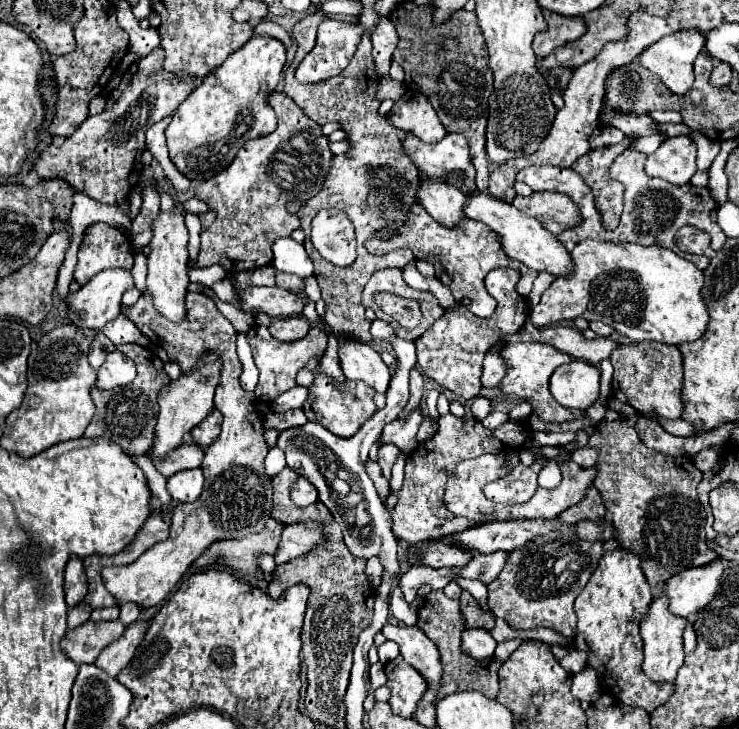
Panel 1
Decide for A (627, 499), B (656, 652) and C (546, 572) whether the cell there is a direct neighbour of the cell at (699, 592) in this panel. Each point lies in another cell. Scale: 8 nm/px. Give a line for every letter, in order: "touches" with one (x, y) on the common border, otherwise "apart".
A: touches (689, 567)
B: touches (669, 609)
C: apart

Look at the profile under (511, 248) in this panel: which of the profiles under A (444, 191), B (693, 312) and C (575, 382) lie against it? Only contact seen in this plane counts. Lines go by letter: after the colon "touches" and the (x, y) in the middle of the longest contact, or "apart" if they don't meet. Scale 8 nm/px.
A: touches (462, 207)
B: touches (571, 269)
C: apart

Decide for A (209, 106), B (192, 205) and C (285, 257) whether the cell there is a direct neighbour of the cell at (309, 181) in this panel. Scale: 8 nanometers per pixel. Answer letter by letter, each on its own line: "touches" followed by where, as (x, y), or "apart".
A: touches (250, 138)
B: touches (203, 200)
C: touches (270, 246)

